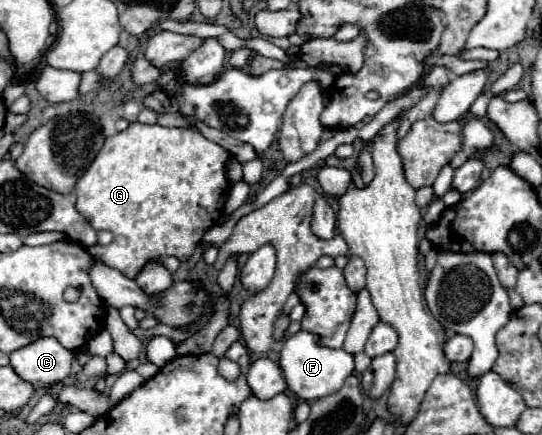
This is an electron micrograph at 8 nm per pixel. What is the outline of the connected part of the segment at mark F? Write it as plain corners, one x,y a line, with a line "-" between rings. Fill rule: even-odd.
298,331
282,345
280,367
290,391
304,401
316,401
344,385
344,379
354,371
354,357
344,349
328,349
318,345
318,337
314,333

